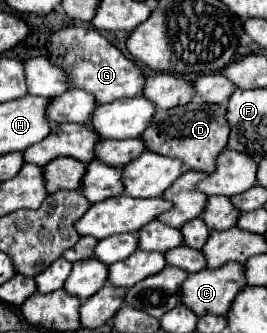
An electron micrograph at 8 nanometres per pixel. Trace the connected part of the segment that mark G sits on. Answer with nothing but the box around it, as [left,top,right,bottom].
[46,28,144,104]

